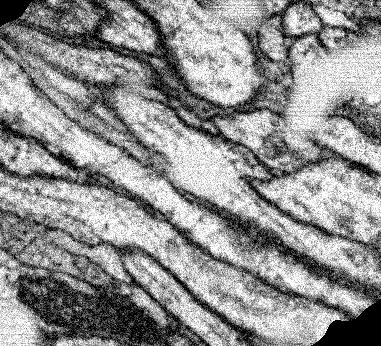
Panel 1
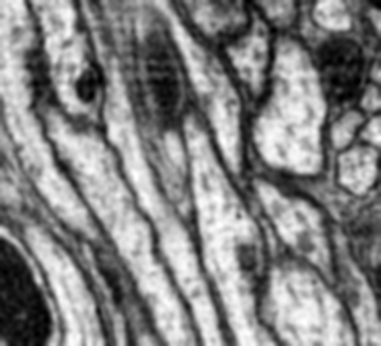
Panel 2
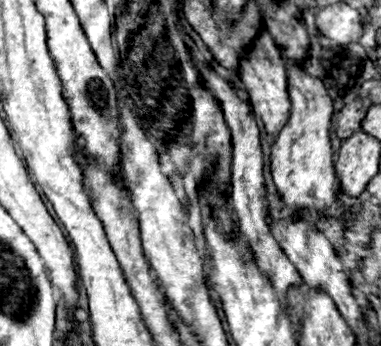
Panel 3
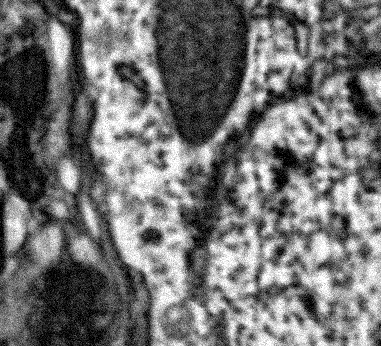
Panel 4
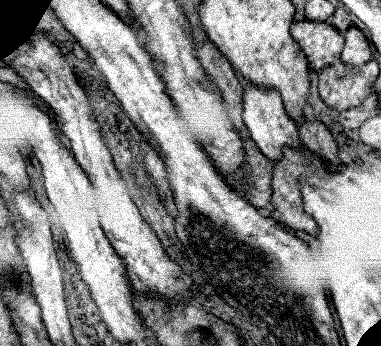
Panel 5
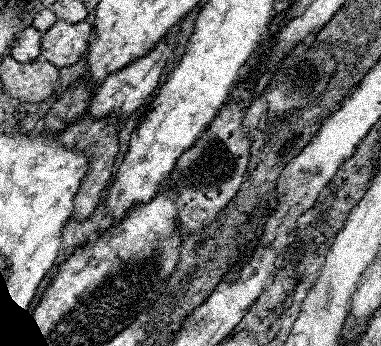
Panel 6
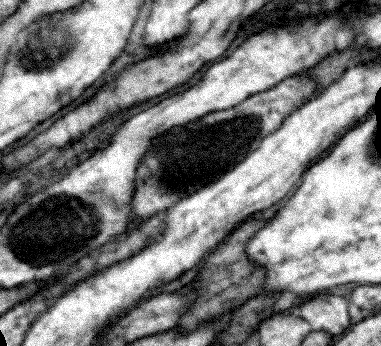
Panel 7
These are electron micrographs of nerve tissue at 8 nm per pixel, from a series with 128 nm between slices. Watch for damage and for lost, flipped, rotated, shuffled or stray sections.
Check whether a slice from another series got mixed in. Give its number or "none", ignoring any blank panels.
4

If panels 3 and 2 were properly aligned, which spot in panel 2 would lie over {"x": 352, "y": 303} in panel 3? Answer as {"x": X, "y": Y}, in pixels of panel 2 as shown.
{"x": 353, "y": 309}

